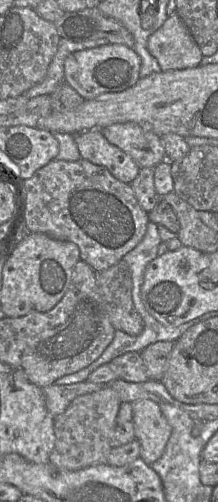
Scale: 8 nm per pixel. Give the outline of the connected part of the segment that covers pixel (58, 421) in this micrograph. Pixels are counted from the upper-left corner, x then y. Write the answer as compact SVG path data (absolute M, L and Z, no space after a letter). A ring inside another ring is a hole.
M110 387L75 398L63 413L54 418L56 441L49 463L70 471L107 464L120 405L117 392Z

